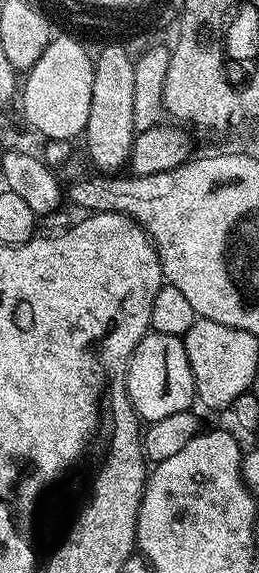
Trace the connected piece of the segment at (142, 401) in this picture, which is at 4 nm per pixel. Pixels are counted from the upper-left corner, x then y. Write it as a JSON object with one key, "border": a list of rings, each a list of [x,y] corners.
{"border":[[[149,332],[134,348],[124,377],[126,392],[137,418],[145,423],[157,422],[174,412],[192,410],[196,402],[196,385],[183,338]]]}

